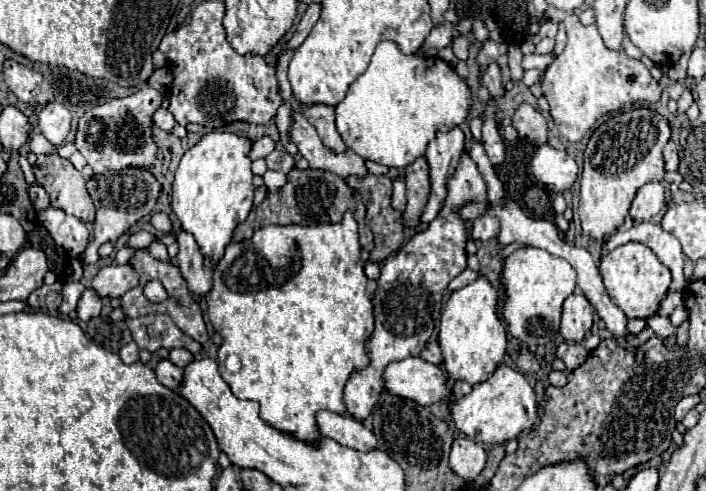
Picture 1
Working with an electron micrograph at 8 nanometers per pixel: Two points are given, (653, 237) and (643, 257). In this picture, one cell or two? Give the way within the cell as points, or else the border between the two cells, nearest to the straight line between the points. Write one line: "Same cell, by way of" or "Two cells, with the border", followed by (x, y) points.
Two cells, with the border (604, 252), (615, 250), (615, 248), (629, 242), (640, 242), (648, 246), (657, 255), (657, 258), (671, 271), (672, 282), (668, 291)

